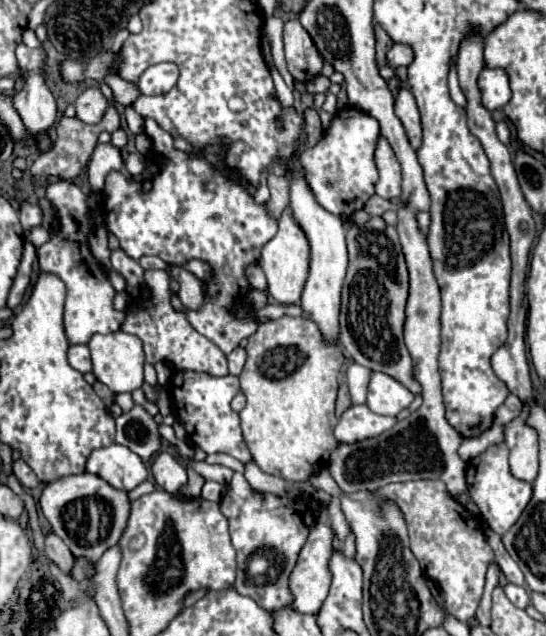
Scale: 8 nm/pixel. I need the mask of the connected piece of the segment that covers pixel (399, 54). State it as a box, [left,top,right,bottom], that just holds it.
[387,44,413,68]

